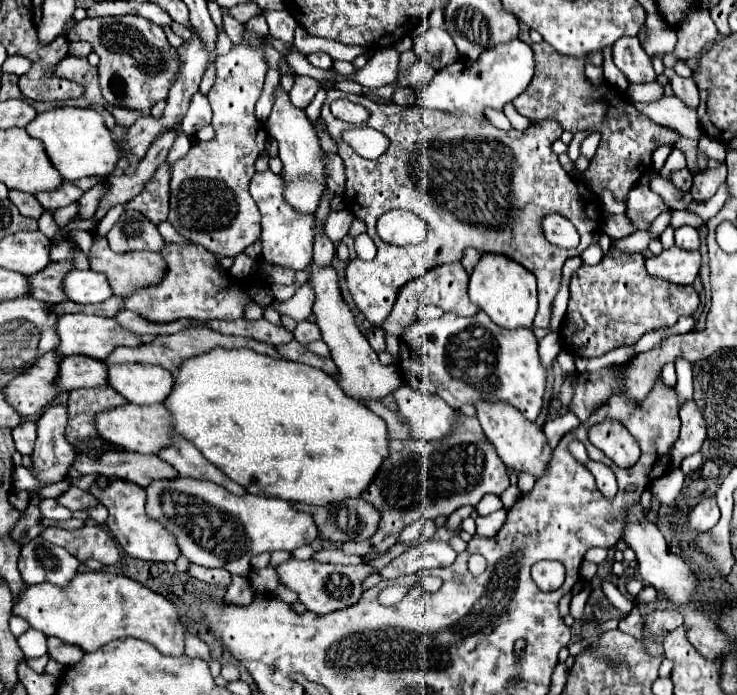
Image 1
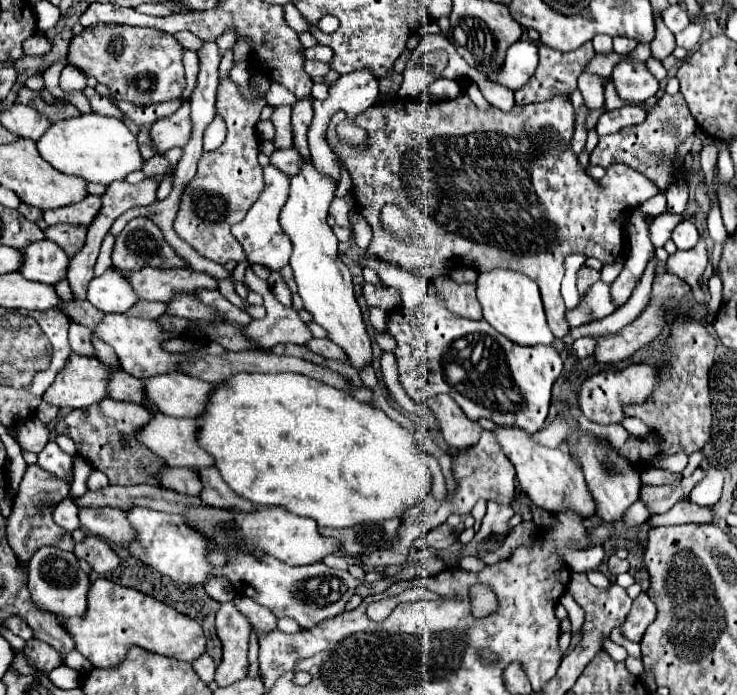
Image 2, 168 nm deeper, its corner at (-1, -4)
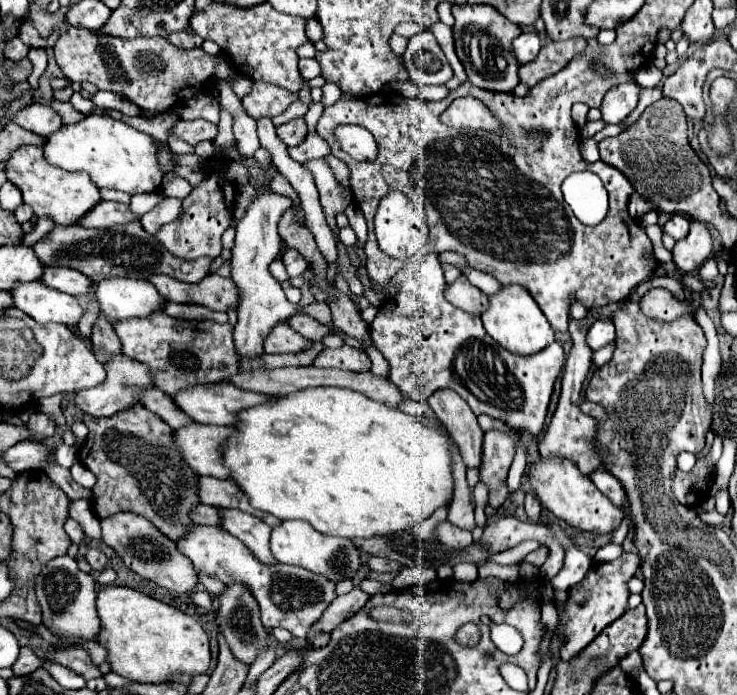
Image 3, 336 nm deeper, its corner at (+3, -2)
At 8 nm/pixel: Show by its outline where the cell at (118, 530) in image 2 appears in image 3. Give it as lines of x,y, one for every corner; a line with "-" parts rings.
115,513
109,519
101,519
101,529
105,545
109,545
127,565
127,569
135,571
137,575
151,579
175,593
189,593
197,585
199,579
197,571
193,571
193,563
189,563
189,559
185,559
185,555
177,551
175,541
159,533
145,517
135,513

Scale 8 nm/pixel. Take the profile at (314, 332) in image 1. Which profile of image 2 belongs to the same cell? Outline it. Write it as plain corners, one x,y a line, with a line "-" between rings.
311,339
311,341
307,341
305,343
305,347
307,349
311,349
313,353
319,353
319,355
323,355
325,359
339,359
339,361
347,361
345,359
345,353
343,353
343,349
341,347
337,347
333,341
329,341
329,339

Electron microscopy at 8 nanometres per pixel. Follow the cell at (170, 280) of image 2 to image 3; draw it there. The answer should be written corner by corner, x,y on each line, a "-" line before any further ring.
209,273
199,283
183,283
165,275
153,275
149,281
163,297
175,303
197,303
213,311
229,311
231,307
237,307
237,287
233,287
233,279
221,275

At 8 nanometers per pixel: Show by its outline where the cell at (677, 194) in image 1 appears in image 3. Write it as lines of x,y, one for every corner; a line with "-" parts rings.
633,193
631,195
631,199
629,199
629,215
635,219
635,217
641,217
643,213
647,213
647,211
651,211
651,209
655,209
645,197
641,197
641,195
637,195
637,193

